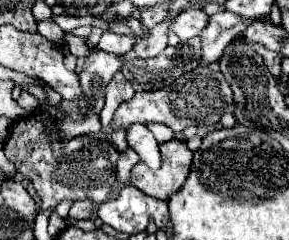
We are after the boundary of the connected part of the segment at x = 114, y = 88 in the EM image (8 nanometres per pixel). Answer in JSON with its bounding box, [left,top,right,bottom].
[99,71,135,133]

